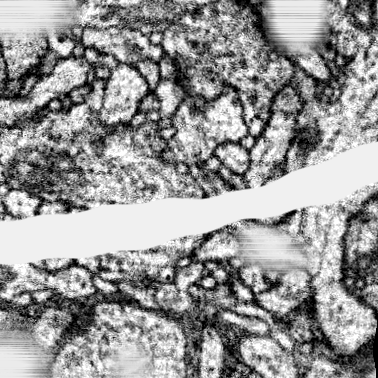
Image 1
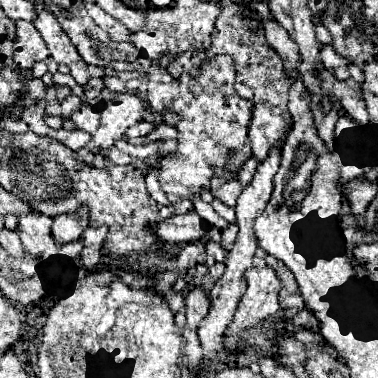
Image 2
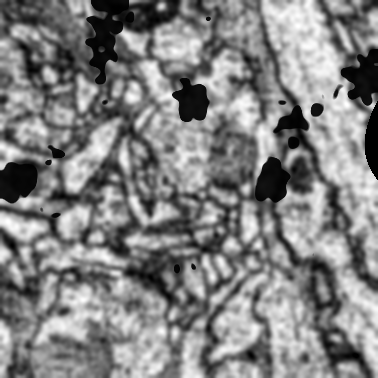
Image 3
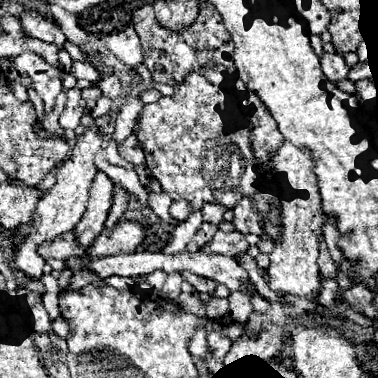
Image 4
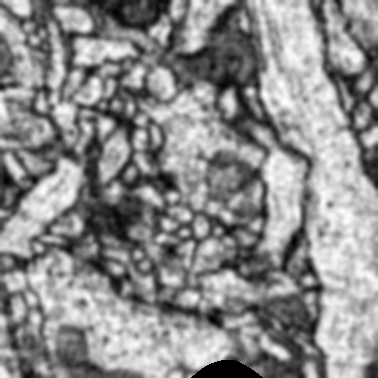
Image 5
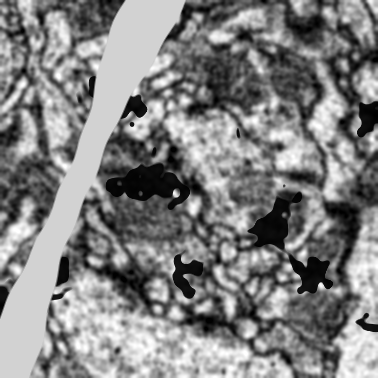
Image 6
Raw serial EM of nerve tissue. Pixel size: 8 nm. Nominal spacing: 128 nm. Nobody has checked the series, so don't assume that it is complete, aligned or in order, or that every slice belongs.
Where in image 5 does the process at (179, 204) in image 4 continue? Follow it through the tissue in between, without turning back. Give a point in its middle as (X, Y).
(181, 213)

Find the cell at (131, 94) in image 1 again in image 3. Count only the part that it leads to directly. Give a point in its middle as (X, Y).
(78, 171)

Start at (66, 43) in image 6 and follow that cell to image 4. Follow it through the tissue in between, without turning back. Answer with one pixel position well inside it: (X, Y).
(36, 24)

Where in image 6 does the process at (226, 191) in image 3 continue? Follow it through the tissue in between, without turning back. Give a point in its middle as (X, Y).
(228, 250)

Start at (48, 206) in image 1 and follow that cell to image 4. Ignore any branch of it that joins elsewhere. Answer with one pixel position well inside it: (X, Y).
(91, 226)

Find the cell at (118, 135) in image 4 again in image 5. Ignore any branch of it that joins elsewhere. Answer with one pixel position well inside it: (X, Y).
(161, 82)

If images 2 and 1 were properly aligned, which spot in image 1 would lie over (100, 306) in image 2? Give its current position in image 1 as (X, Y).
(102, 317)

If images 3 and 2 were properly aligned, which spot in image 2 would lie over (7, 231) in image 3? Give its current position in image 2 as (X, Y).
(10, 219)

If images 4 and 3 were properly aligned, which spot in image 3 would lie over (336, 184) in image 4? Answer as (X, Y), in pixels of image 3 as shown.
(337, 201)

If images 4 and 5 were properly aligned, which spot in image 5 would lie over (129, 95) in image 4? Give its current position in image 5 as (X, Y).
(149, 85)

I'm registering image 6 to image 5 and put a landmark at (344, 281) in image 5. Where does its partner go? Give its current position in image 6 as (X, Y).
(362, 290)

